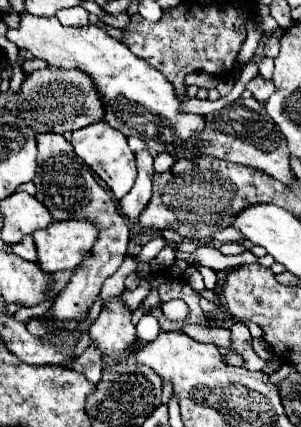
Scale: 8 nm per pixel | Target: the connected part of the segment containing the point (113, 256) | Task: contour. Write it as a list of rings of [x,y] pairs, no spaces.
[[[55,132],[39,134],[37,148],[39,148],[39,154],[37,154],[39,166],[37,166],[37,176],[33,178],[37,186],[35,198],[49,208],[53,222],[85,218],[85,220],[93,220],[99,226],[97,244],[93,246],[93,252],[91,252],[93,258],[87,258],[81,262],[83,268],[73,274],[73,278],[69,280],[65,290],[55,298],[49,310],[49,322],[81,320],[97,300],[103,282],[121,266],[125,256],[125,246],[129,244],[129,226],[125,216],[109,198],[109,194],[93,178],[91,168],[75,156],[71,144],[63,138],[63,134],[55,134]]]

